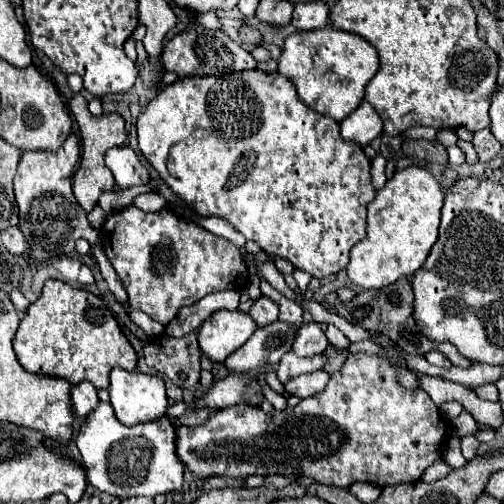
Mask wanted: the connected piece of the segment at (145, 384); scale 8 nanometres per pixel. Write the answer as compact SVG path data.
M114 368L110 372L108 392L116 418L126 426L158 418L168 408L166 386L158 376Z

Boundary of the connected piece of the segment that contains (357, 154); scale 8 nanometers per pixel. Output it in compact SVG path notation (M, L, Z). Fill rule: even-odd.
M246 70L246 72L232 72L224 74L220 78L216 76L196 76L196 78L178 78L174 84L166 86L158 92L156 98L148 102L144 112L138 116L136 122L138 130L138 146L144 158L156 168L160 178L170 186L170 190L180 196L190 208L196 210L198 216L210 218L224 218L230 222L240 234L244 234L248 240L256 242L268 256L278 256L288 262L292 262L294 268L304 270L312 274L314 278L328 278L344 270L350 262L350 250L356 246L356 242L366 238L366 206L372 202L376 190L370 180L370 160L364 156L364 150L352 142L344 142L340 138L340 124L334 118L314 114L308 106L304 106L298 100L296 88L288 78L284 78L278 72L260 72L260 70Z

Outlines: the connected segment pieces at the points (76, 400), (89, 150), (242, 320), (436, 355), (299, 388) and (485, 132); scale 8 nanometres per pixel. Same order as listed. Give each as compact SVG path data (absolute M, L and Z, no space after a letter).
M80 382L80 384L72 386L70 398L72 398L72 406L74 406L76 416L82 416L82 418L88 416L90 412L94 412L98 406L96 388L90 382Z
M74 94L68 106L70 106L70 112L74 114L76 124L78 124L80 144L82 144L82 160L80 160L78 170L72 176L72 188L74 188L74 196L80 202L80 206L86 212L92 212L92 208L98 204L100 194L114 190L114 178L112 178L112 172L104 164L104 156L106 156L108 148L118 148L118 146L126 144L128 136L124 130L124 118L118 114L92 116L88 110L88 102L80 94Z
M220 310L214 312L198 330L202 352L212 362L224 362L232 352L248 342L256 332L256 322L246 312Z
M430 350L430 352L426 352L426 354L424 354L424 358L426 358L430 364L440 366L440 368L450 368L450 366L452 366L452 364L450 364L450 360L448 360L442 352L438 352L438 350Z
M312 372L312 374L302 374L294 380L290 380L288 384L284 384L286 394L294 394L298 398L308 398L314 394L320 394L324 390L324 386L328 384L330 376L326 372Z
M482 128L478 132L474 132L474 140L472 140L478 156L480 156L480 162L488 162L492 158L496 158L496 154L500 152L500 142L492 136L492 132L488 128Z

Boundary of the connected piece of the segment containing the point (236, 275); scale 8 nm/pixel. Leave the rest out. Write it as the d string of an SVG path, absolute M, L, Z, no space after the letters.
M128 206L110 214L102 226L102 250L126 286L130 306L170 324L180 308L220 290L242 290L248 280L246 262L240 250L196 222L176 216L170 208L142 212Z

